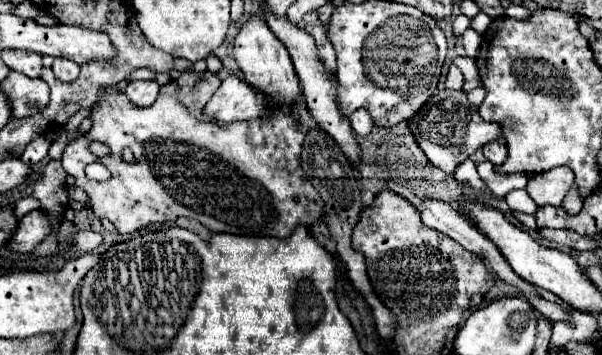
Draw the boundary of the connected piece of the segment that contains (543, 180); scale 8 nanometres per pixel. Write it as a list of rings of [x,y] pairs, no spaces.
[[[552,168],[544,174],[537,174],[528,180],[526,192],[538,207],[545,205],[561,206],[574,182],[574,174],[570,168]]]

